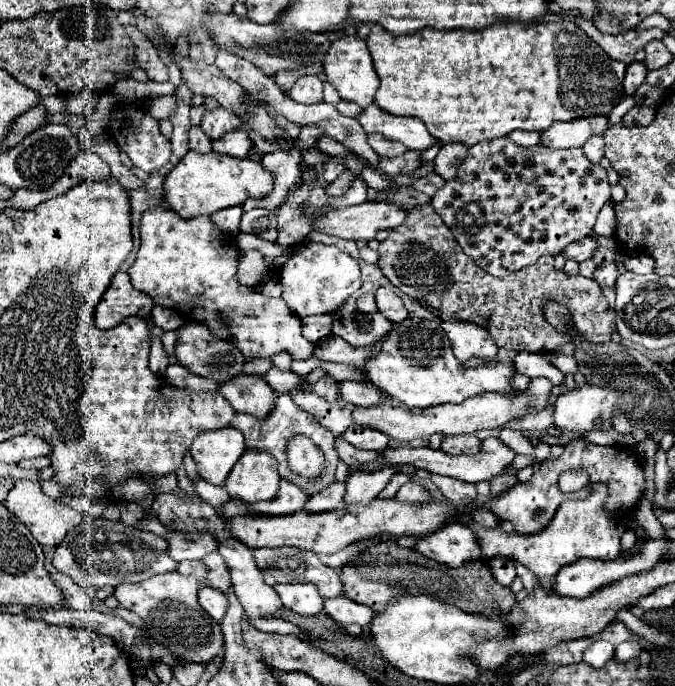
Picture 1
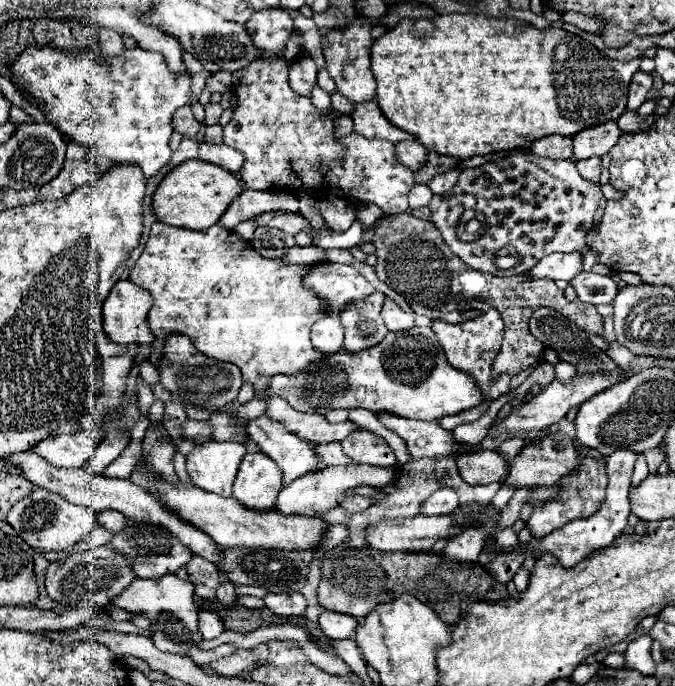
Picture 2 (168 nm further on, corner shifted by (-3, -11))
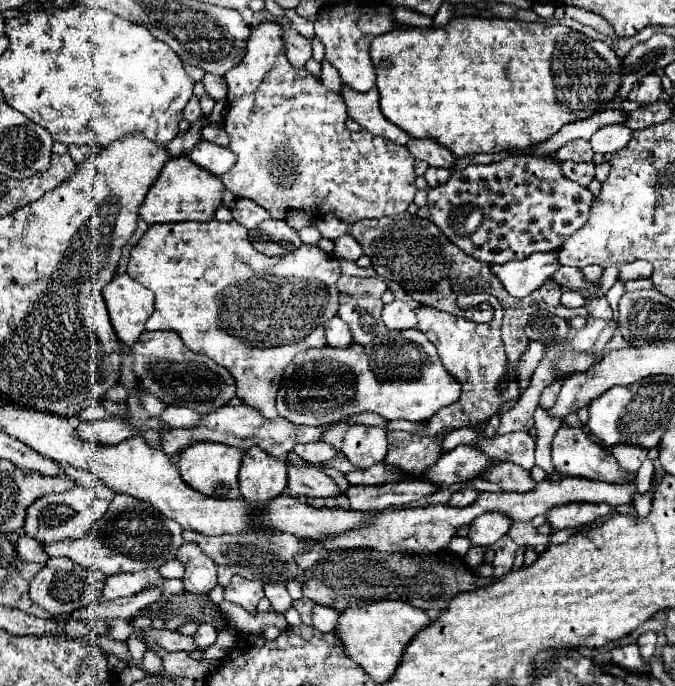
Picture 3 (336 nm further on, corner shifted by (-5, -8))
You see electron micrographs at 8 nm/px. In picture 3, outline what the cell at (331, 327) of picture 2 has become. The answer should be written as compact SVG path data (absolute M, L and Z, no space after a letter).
M333 317L325 323L325 333L327 333L327 341L331 347L349 347L353 343L349 325L341 321L339 317Z

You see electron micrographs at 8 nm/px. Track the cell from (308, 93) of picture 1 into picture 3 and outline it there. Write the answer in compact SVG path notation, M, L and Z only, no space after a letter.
M285 29L283 43L285 43L283 47L285 47L285 55L287 55L289 63L297 69L305 67L305 63L311 59L311 41L293 29Z

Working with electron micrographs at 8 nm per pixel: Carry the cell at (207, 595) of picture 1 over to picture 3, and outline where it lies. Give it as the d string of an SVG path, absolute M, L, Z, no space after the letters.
M201 623L199 629L197 629L197 633L193 635L193 641L195 641L195 645L197 645L201 651L207 649L209 645L213 645L215 639L217 639L217 629L215 629L213 625L209 625L209 623Z

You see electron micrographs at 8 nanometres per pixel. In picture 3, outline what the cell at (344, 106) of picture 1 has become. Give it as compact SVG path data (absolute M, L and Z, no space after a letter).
M323 59L321 61L321 83L327 87L327 89L331 89L331 91L335 91L335 93L339 93L341 91L341 79L339 79L339 71L327 61L327 59Z

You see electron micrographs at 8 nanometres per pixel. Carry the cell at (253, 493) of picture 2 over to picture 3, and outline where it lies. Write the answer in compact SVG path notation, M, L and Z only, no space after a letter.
M251 447L243 455L243 463L239 469L239 491L245 497L247 503L253 505L265 505L265 501L271 501L273 497L279 497L287 487L287 465L285 461L277 457L269 457L263 449Z

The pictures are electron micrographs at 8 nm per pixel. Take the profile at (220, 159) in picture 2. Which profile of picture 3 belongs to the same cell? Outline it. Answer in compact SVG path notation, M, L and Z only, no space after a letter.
M199 141L195 145L195 149L189 153L189 159L195 165L199 165L201 169L213 173L215 177L221 177L225 171L229 171L233 167L233 161L237 161L233 157L231 149L211 145L211 143L205 143L205 141Z

